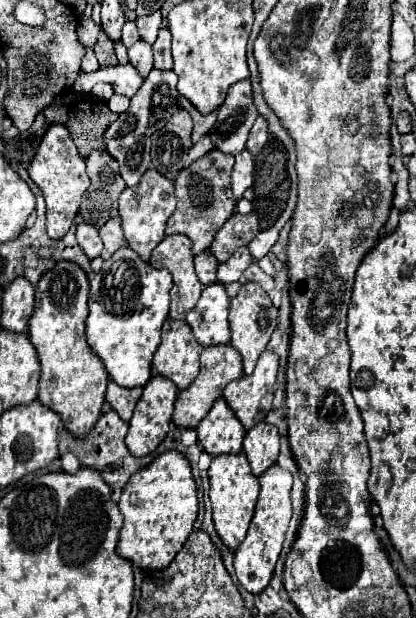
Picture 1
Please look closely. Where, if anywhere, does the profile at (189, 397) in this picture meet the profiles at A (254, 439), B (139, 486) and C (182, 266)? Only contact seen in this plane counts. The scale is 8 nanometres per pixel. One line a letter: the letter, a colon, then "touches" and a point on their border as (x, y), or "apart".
A: apart
B: apart
C: apart

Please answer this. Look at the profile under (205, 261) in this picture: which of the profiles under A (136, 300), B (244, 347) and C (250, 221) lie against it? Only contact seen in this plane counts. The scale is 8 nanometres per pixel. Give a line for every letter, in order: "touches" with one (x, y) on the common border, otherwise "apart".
A: apart
B: apart
C: touches (214, 255)

